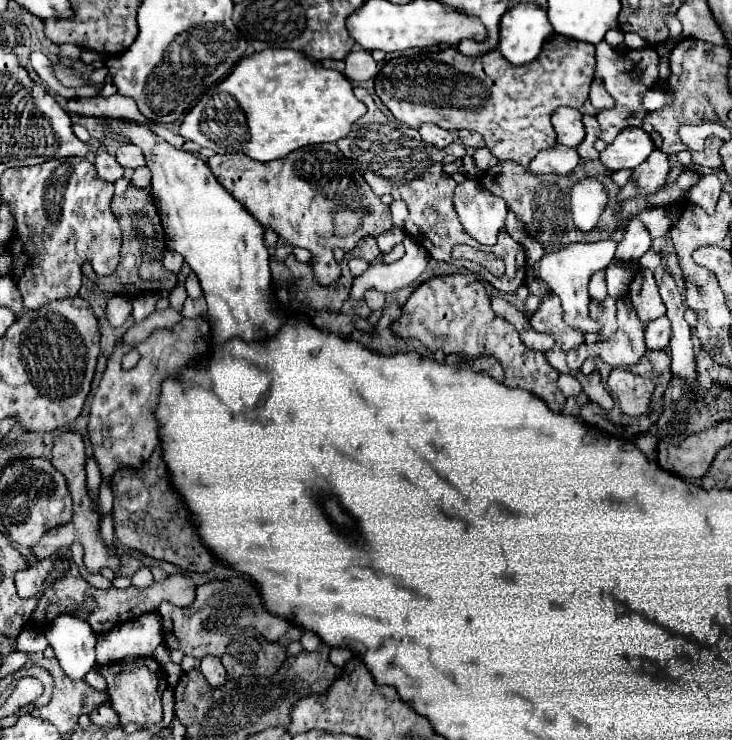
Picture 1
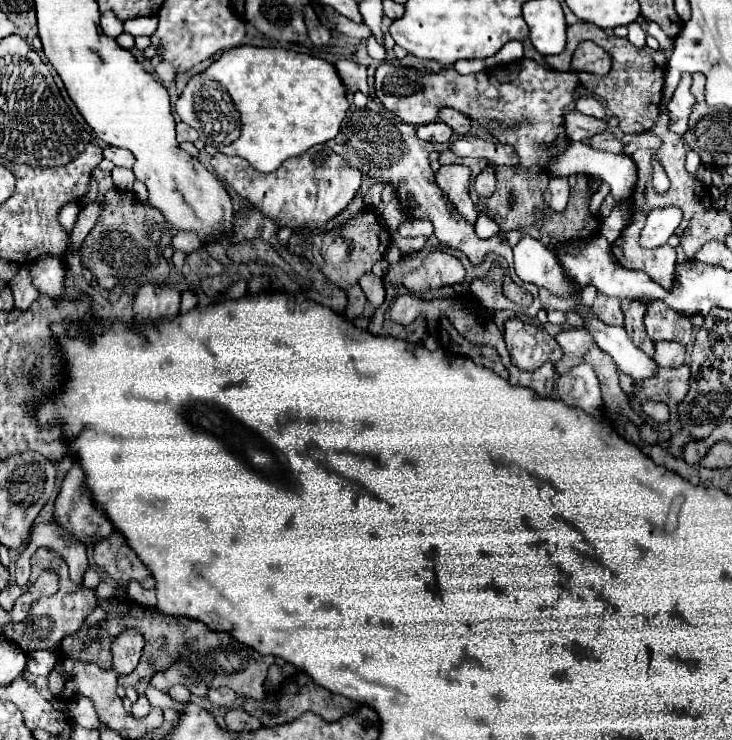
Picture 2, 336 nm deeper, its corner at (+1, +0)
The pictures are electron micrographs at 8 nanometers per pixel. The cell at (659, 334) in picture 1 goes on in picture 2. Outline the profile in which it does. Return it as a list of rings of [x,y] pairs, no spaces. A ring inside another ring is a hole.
[[[656,341],[654,361],[660,367],[680,367],[684,363],[686,349],[678,341]]]

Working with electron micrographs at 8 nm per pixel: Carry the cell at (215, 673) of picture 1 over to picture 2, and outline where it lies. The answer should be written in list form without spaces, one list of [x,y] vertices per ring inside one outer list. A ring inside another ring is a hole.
[[[220,687],[220,689],[208,689],[208,699],[220,707],[228,707],[236,701],[236,693],[230,691],[228,687]]]

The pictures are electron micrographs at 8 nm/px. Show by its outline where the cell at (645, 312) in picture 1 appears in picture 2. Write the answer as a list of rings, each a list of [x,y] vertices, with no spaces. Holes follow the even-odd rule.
[[[664,301],[648,303],[644,315],[644,327],[652,341],[668,339],[686,345],[692,335],[692,323],[686,315],[670,309]]]

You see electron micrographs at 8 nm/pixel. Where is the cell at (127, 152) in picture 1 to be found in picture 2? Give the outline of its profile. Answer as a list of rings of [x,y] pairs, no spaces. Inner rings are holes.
[[[106,147],[104,157],[110,159],[116,167],[134,167],[136,161],[128,149],[120,149],[120,147]]]

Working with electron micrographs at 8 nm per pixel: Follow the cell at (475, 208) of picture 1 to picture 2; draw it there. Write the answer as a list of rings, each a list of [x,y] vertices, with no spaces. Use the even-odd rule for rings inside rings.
[[[442,165],[436,173],[438,187],[454,203],[454,207],[464,215],[464,219],[474,225],[478,211],[470,199],[470,169],[464,165]]]

